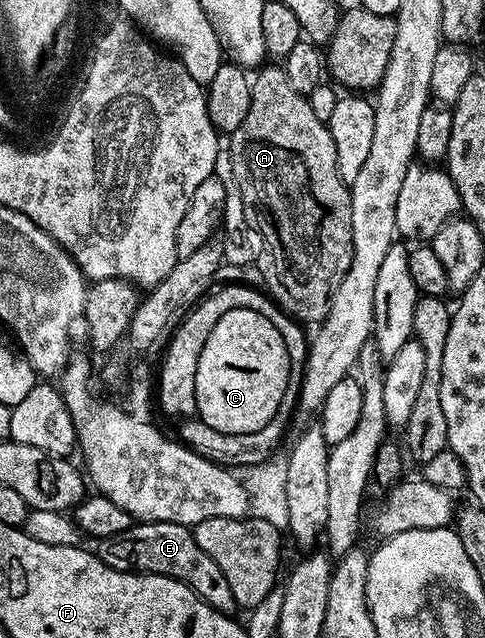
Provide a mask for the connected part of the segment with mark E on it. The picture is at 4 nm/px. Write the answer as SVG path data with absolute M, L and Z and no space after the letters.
M142 522L130 526L127 532L119 532L114 538L103 538L96 543L95 553L103 564L116 570L141 571L146 574L166 574L168 578L177 578L187 588L191 588L211 608L230 616L238 613L235 596L231 596L231 587L219 564L195 544L195 536L190 527L174 522Z

